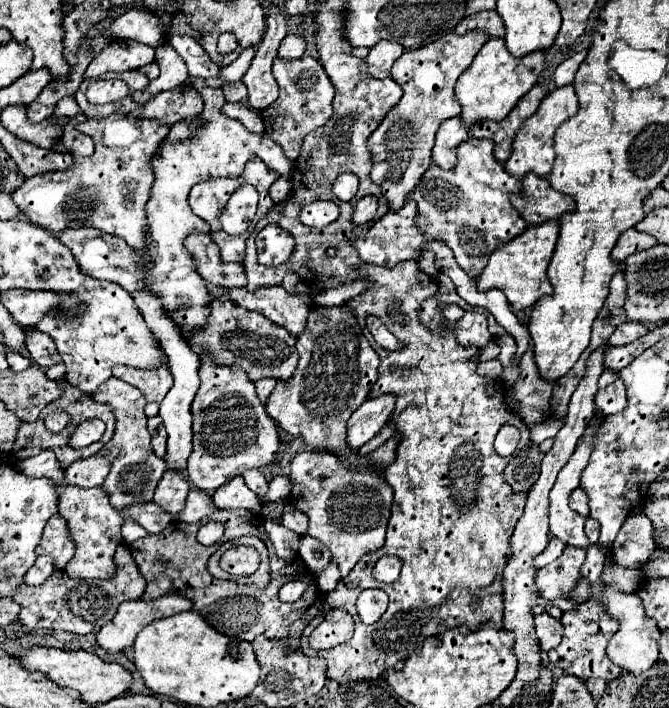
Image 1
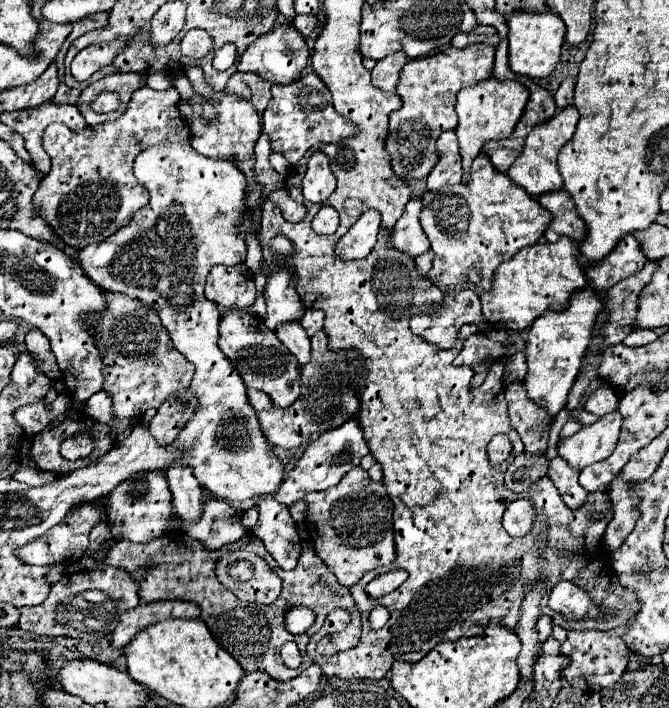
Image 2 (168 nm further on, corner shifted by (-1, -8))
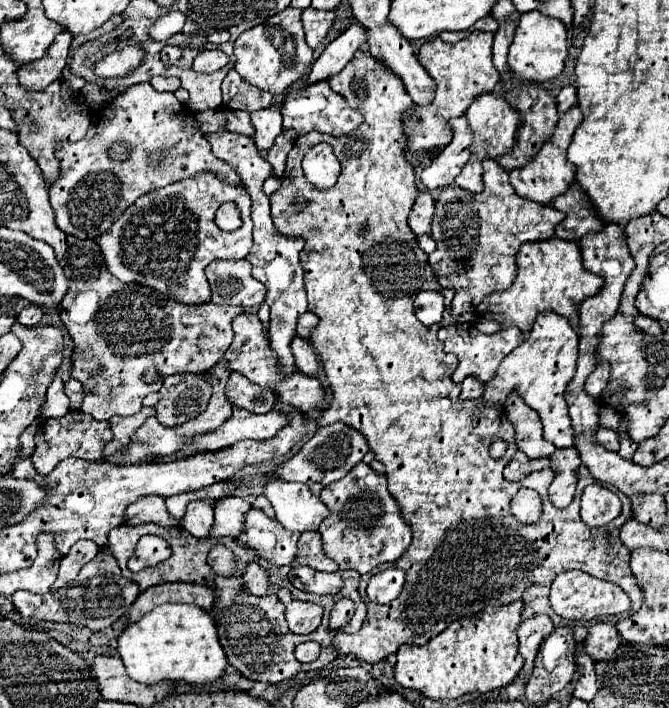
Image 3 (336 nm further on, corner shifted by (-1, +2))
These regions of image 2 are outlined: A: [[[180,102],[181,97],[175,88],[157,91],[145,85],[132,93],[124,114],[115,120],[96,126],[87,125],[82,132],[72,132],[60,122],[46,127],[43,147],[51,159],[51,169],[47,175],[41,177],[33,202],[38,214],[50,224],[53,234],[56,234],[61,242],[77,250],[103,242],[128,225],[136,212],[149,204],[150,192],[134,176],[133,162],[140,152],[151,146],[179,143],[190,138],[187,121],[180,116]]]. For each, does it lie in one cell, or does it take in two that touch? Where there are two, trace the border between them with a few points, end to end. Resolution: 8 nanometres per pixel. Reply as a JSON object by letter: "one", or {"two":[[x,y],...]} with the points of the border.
{"A":"one"}

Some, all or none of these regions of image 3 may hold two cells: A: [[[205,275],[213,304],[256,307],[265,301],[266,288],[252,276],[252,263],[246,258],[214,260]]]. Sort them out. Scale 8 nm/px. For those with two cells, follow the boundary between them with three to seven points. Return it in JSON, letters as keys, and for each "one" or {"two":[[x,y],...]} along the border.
{"A":"one"}

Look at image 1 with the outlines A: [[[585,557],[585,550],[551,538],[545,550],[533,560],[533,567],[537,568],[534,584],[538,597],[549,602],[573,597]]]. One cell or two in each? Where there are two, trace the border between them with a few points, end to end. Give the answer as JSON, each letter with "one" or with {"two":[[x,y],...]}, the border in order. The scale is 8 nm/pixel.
{"A":{"two":[[566,545],[556,558],[537,569]]}}

